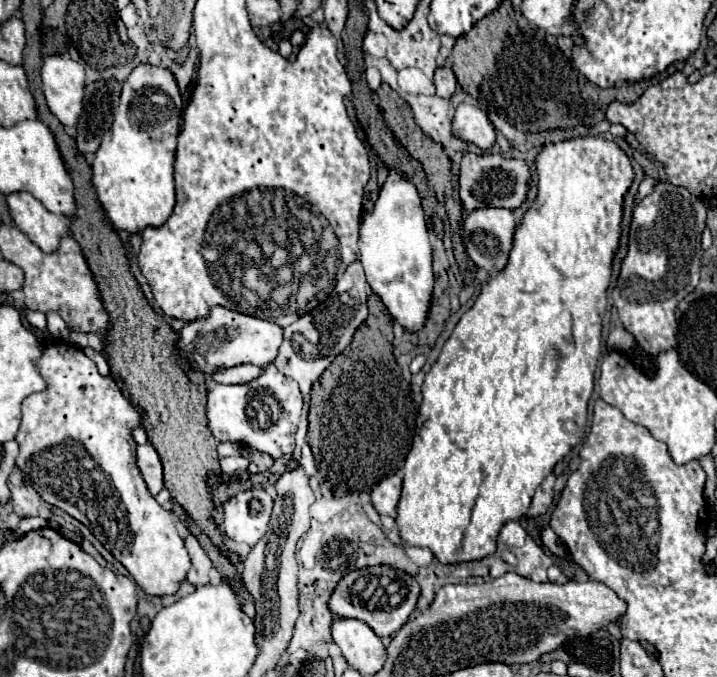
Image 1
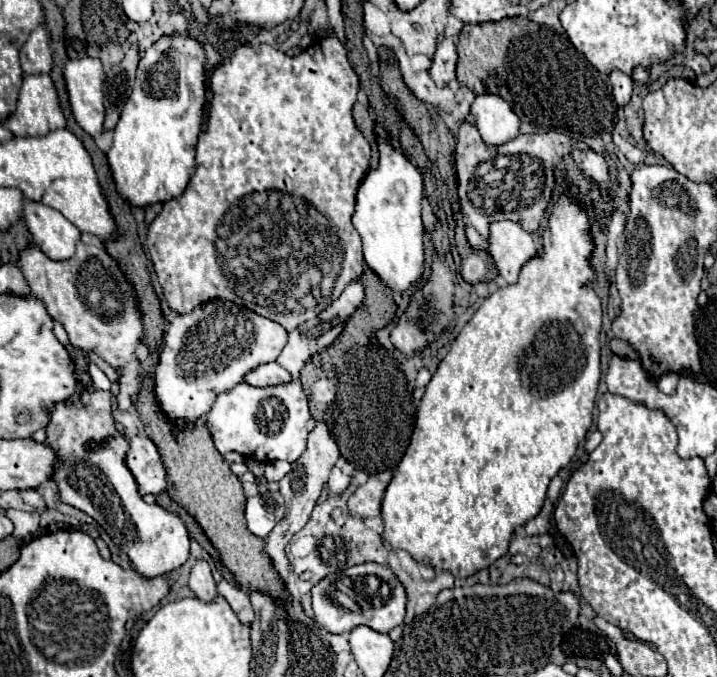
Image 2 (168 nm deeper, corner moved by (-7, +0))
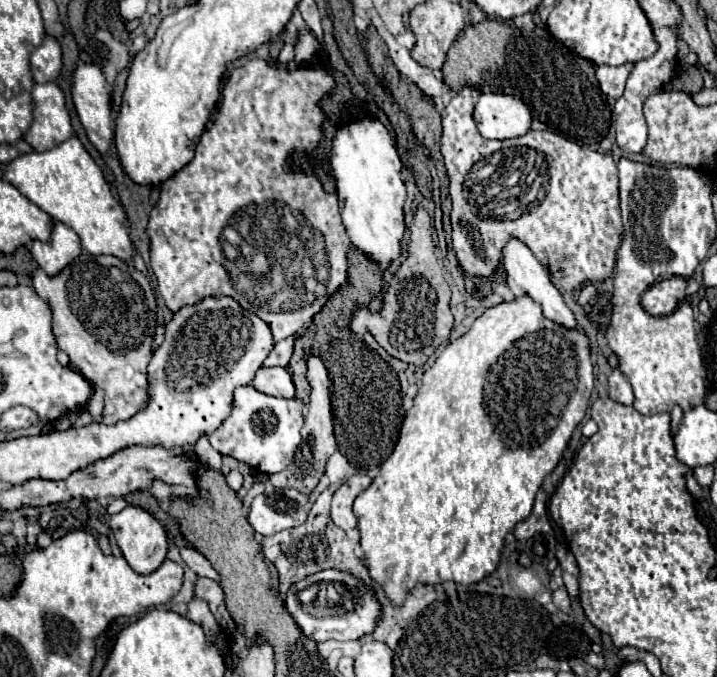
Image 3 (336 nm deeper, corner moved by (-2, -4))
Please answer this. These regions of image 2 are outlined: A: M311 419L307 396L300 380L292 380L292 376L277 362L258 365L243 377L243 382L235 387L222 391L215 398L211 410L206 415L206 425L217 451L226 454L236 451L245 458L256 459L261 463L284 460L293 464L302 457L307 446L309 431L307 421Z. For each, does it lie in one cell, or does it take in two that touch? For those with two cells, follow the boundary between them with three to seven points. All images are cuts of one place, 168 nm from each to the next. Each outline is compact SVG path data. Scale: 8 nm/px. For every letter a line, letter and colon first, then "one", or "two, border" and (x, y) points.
A: two, border (292, 380), (266, 386), (255, 386), (243, 382)

